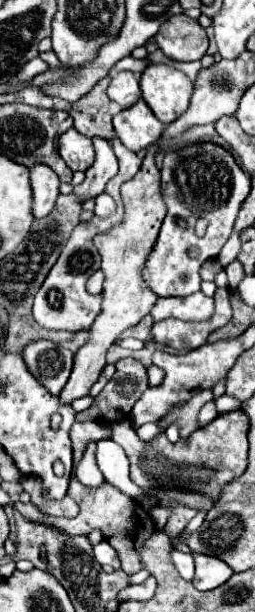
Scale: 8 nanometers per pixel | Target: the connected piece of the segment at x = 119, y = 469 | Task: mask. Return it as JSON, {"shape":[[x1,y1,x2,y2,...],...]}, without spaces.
{"shape":[[103,439,97,441,97,465,103,473,103,477,119,487,123,493,131,495,133,499,145,499,151,497,149,493,143,493,141,487,137,487,131,479,129,479,129,459,125,455,125,451,111,439]]}

